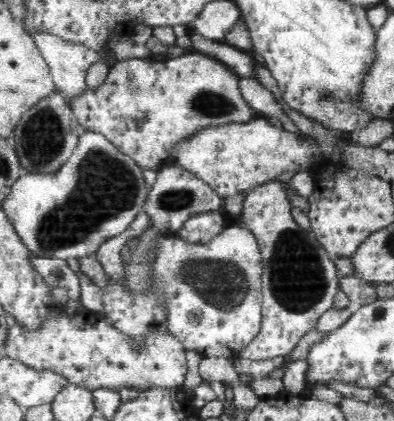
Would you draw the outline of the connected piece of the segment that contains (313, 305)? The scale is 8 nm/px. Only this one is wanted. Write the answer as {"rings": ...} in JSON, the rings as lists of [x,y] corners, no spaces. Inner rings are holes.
{"rings":[[[276,181],[267,182],[266,184],[261,184],[260,186],[255,186],[248,190],[246,197],[242,200],[242,213],[238,217],[239,224],[244,226],[244,228],[251,232],[256,238],[259,245],[259,250],[261,251],[261,264],[262,264],[262,275],[261,275],[261,288],[262,288],[262,323],[261,330],[258,332],[256,338],[253,342],[241,350],[240,357],[244,359],[251,359],[252,361],[264,361],[264,359],[274,359],[274,357],[286,357],[294,351],[296,343],[308,333],[315,329],[318,319],[334,308],[334,302],[336,301],[337,293],[340,290],[340,279],[337,276],[337,264],[329,258],[328,252],[322,247],[322,244],[316,239],[314,234],[306,231],[304,228],[300,227],[298,223],[294,221],[293,218],[293,207],[292,201],[288,198],[288,191],[285,191],[284,187]]]}

